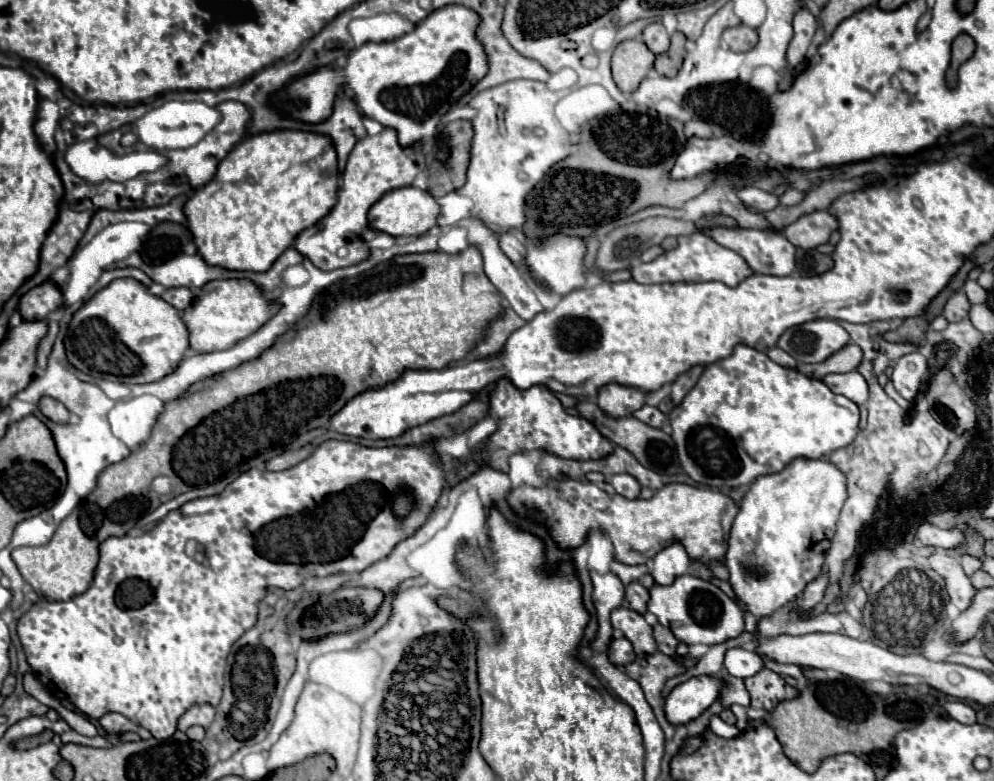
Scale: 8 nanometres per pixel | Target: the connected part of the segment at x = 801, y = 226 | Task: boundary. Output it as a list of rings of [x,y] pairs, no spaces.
[[[813,211],[811,215],[803,215],[803,217],[799,217],[795,223],[791,223],[789,227],[785,227],[785,229],[783,229],[783,235],[785,235],[795,247],[815,249],[817,245],[827,243],[831,231],[835,231],[835,229],[837,229],[837,219],[835,219],[829,211]]]

